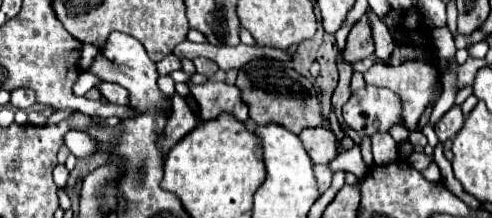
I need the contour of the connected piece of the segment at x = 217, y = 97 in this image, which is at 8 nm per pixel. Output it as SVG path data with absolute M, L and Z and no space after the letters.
M173 71L171 77L177 83L189 85L191 95L199 105L199 117L203 121L211 121L223 111L231 111L239 121L247 121L247 105L243 103L241 91L235 85L221 81L205 81L201 85L193 85L191 75L185 71Z

